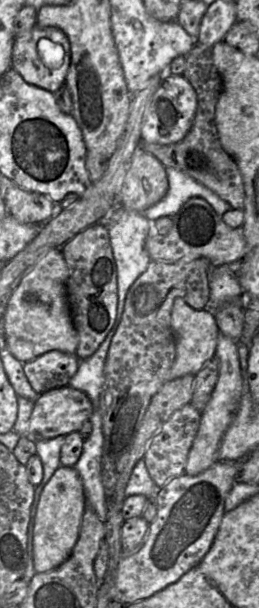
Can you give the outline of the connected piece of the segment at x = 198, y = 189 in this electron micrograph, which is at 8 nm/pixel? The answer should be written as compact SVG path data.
M166 167L166 174L169 184L167 194L158 203L143 211L142 214L147 220L155 221L163 216L175 216L192 197L206 200L220 216L233 209L228 202L187 173Z

